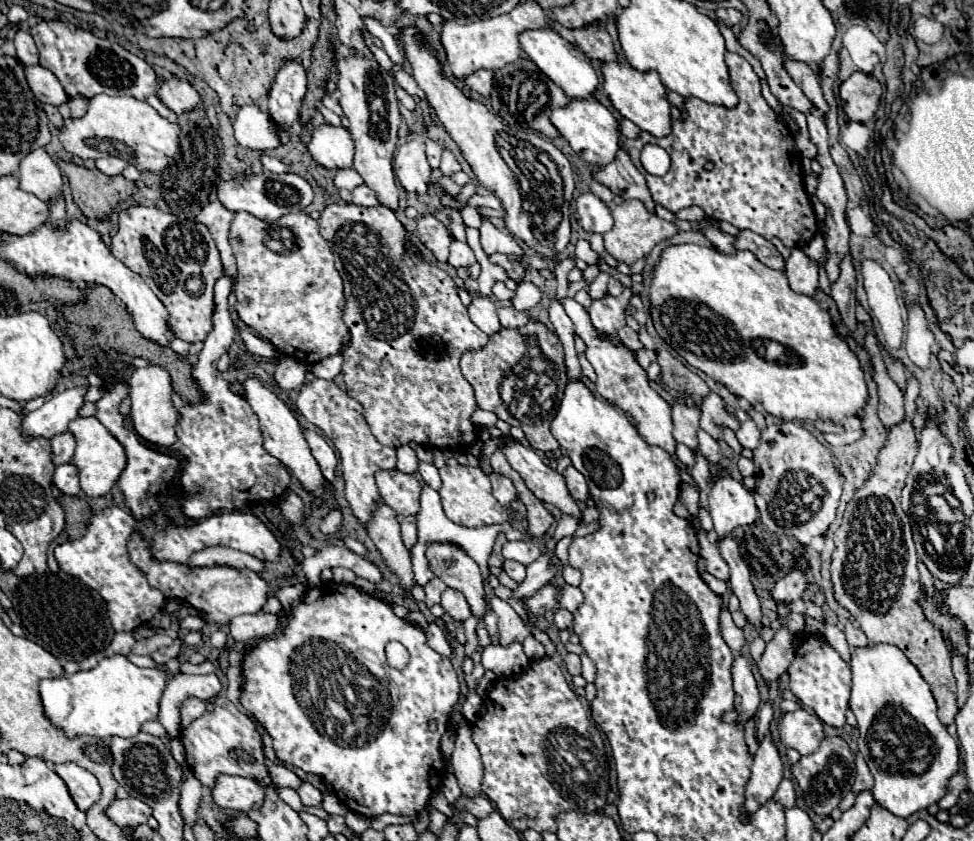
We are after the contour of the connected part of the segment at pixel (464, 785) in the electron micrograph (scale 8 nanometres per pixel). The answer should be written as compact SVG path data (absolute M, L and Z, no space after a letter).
M459 725L455 733L455 749L451 753L451 767L463 793L467 793L469 797L481 793L483 765L479 761L477 745L471 739L469 725Z

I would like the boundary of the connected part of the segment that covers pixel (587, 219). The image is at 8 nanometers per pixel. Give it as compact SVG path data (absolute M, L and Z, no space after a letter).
M593 193L577 197L577 221L587 233L607 233L613 225L609 207Z

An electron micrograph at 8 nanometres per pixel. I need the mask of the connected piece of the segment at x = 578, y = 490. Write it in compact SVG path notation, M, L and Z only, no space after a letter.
M569 465L569 467L563 471L563 479L565 479L565 483L567 483L569 495L571 495L575 501L587 501L587 499L589 499L589 491L587 491L585 477L583 477L573 465Z

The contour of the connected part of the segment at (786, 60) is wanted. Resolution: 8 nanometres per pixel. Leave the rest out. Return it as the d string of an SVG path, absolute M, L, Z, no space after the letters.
M783 57L783 67L785 71L789 73L789 77L803 89L803 93L813 101L813 105L827 113L827 103L823 99L823 93L821 93L821 87L819 87L819 79L817 79L817 73L803 61L795 61L791 57Z

